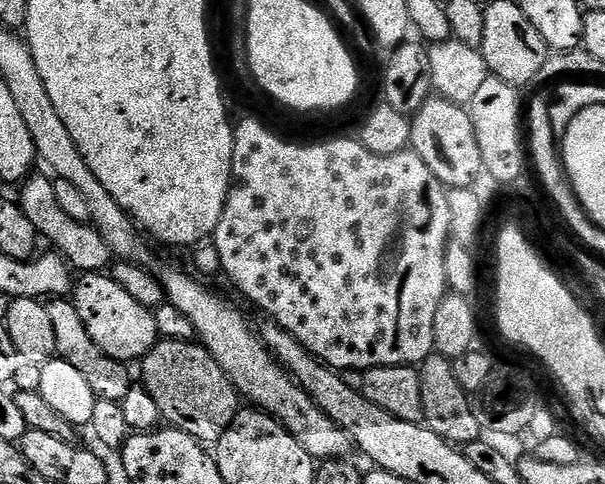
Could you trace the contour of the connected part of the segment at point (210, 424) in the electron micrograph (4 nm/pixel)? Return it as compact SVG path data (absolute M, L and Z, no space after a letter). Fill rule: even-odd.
M159 340L152 346L149 353L140 362L142 368L141 384L146 386L148 395L156 399L156 407L163 418L166 417L171 426L203 443L216 443L224 431L232 423L240 408L240 394L226 376L226 372L219 367L216 359L206 349L205 345L194 341L167 341Z

